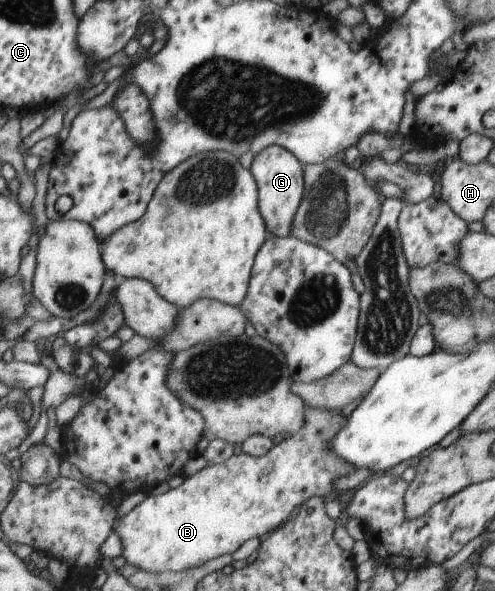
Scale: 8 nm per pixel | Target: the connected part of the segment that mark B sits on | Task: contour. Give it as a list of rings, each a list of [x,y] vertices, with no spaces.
[[[309,406],[303,411],[303,417],[303,427],[275,440],[267,455],[253,457],[242,452],[240,455],[233,454],[223,463],[208,464],[196,474],[184,476],[183,483],[178,487],[161,495],[149,494],[130,513],[116,520],[114,531],[117,531],[121,539],[122,555],[127,564],[151,573],[177,573],[203,565],[227,553],[235,553],[247,539],[259,539],[265,533],[277,530],[309,499],[323,498],[335,491],[333,483],[336,479],[357,471],[357,467],[329,451],[331,439],[343,429],[348,417],[343,416],[339,410],[327,411]]]

